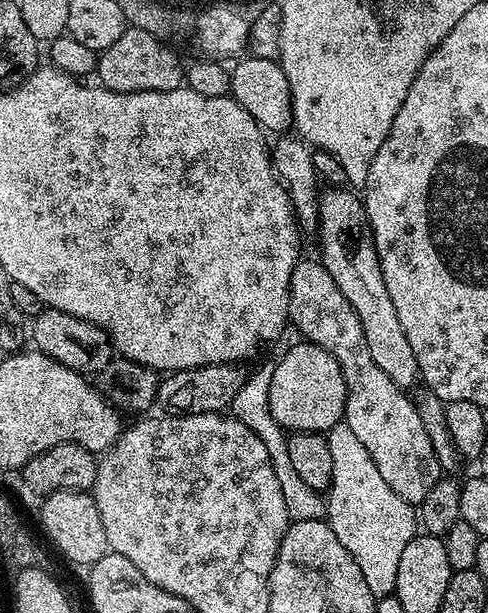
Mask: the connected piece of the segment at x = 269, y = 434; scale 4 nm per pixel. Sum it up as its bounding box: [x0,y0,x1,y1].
[231,365,327,523]

